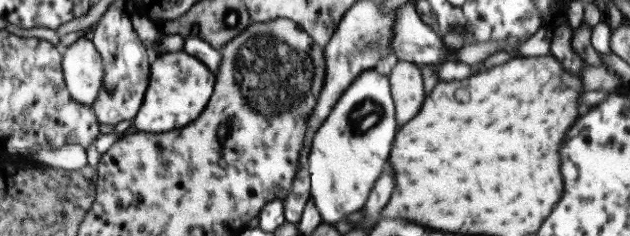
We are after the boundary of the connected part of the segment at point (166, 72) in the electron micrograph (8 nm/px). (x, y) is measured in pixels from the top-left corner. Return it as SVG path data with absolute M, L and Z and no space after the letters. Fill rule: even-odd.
M184 50L158 55L151 62L150 81L132 124L144 133L164 133L191 124L204 111L212 95L214 75L204 63Z

